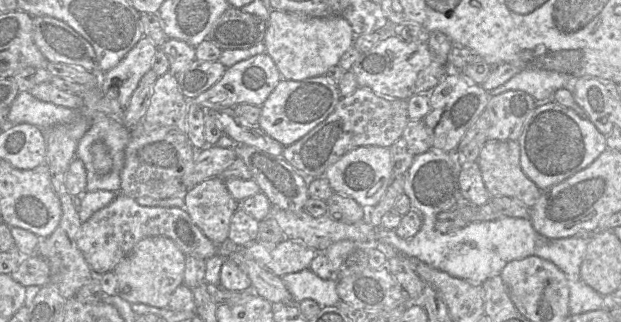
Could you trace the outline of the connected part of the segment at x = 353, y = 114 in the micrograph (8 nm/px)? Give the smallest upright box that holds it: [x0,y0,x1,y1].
[282,88,409,178]

